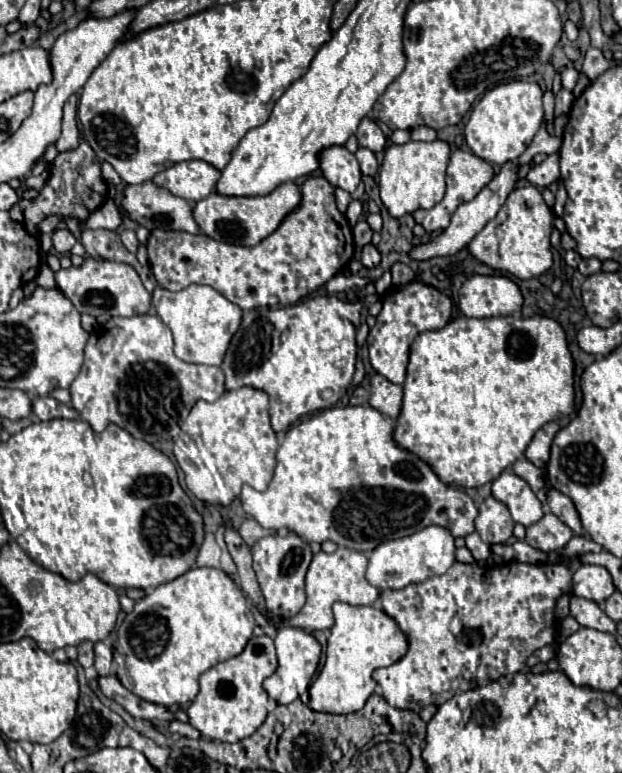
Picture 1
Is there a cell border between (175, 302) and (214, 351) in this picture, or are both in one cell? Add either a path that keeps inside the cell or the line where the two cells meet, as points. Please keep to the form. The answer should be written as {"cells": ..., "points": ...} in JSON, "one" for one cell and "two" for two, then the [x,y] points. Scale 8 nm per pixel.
{"cells":"one","points":[[197,325]]}

